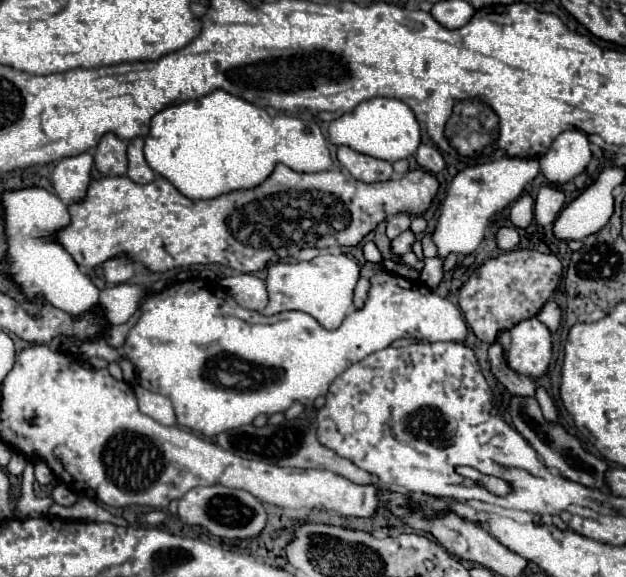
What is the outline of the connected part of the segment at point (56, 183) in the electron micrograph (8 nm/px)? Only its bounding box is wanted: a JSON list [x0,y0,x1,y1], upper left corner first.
[51,152,93,206]

